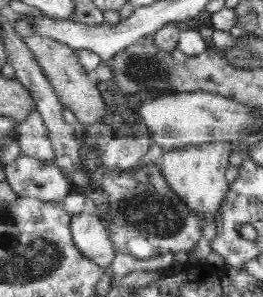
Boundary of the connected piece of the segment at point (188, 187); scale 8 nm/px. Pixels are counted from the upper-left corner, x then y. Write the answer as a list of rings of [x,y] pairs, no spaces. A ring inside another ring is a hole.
[[[216,141],[216,143],[202,143],[202,145],[188,145],[164,152],[160,161],[162,176],[170,190],[178,195],[178,198],[186,204],[186,208],[192,214],[199,215],[202,226],[208,221],[216,221],[216,215],[220,213],[221,206],[229,193],[229,184],[226,180],[226,169],[230,164],[230,141]]]

